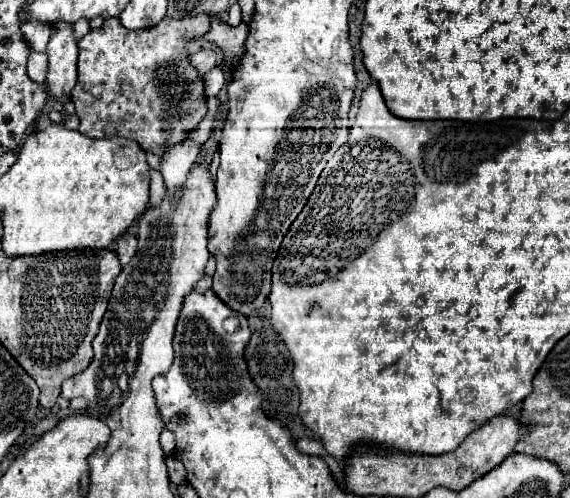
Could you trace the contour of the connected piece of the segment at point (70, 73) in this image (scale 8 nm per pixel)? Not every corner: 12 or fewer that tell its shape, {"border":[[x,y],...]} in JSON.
{"border":[[53,24],[47,90],[67,102],[77,82],[73,26]]}

